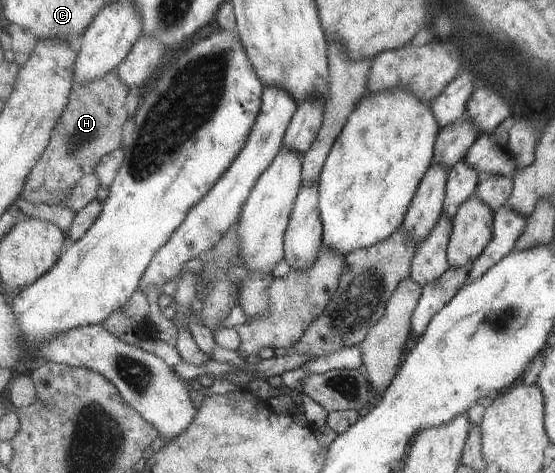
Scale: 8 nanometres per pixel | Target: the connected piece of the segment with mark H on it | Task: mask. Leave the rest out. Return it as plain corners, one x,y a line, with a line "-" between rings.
118,68
111,71
103,79
80,84
75,82
72,87
70,102
63,112
62,118
53,131
50,146
47,147
38,165
27,178
26,186
21,197
29,203
46,203
47,205
62,205
70,197
70,191
74,190
78,183
88,175
95,174
98,163
112,151
121,148
123,143
123,125
129,119
129,113
125,112
123,105
129,98
129,86
122,82
118,76

